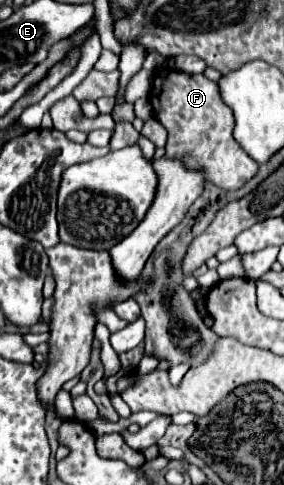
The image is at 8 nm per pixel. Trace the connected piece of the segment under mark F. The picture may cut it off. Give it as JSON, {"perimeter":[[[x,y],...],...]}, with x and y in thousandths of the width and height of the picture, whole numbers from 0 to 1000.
{"perimeter":[[[567,142],[546,151],[539,188],[525,192],[546,245],[588,266],[581,324],[637,328],[665,353],[701,353],[722,373],[827,394],[856,386],[912,348],[912,340],[820,287],[820,237],[778,212],[764,175],[722,155],[673,155],[623,142]]]}

